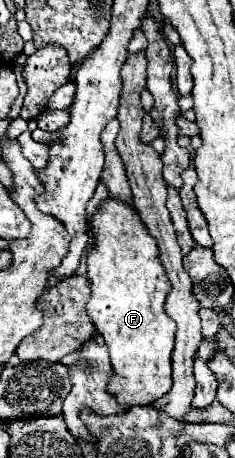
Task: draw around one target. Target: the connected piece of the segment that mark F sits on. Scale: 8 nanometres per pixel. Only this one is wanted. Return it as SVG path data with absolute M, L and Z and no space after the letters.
M107 197L99 203L93 219L91 219L95 243L87 255L87 277L91 281L91 299L87 303L87 313L97 327L97 333L103 335L115 375L109 381L109 393L117 397L121 405L151 405L167 389L171 389L171 351L175 337L175 321L165 313L165 297L171 289L167 281L165 269L159 261L159 249L155 237L151 237L147 225L139 217L139 211L133 209L131 203L115 197Z

